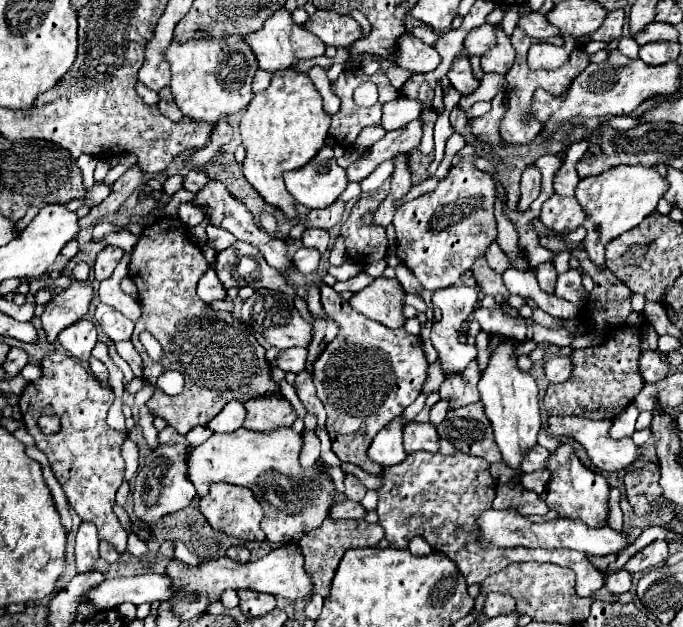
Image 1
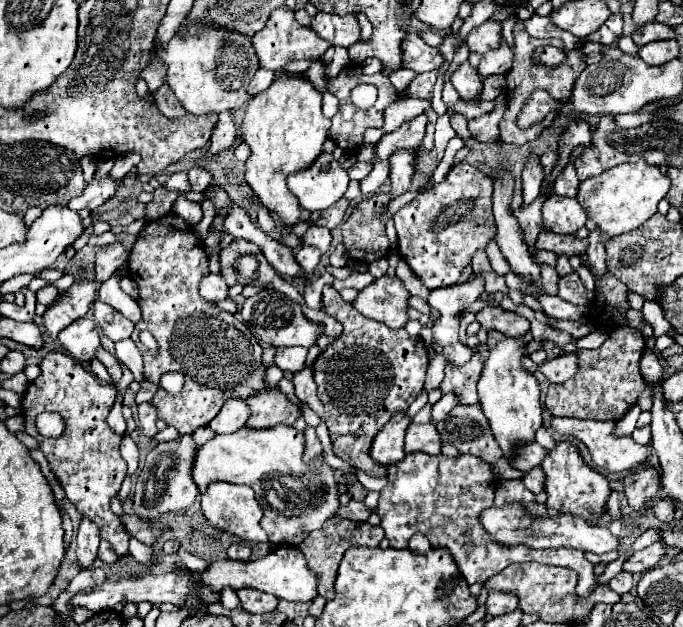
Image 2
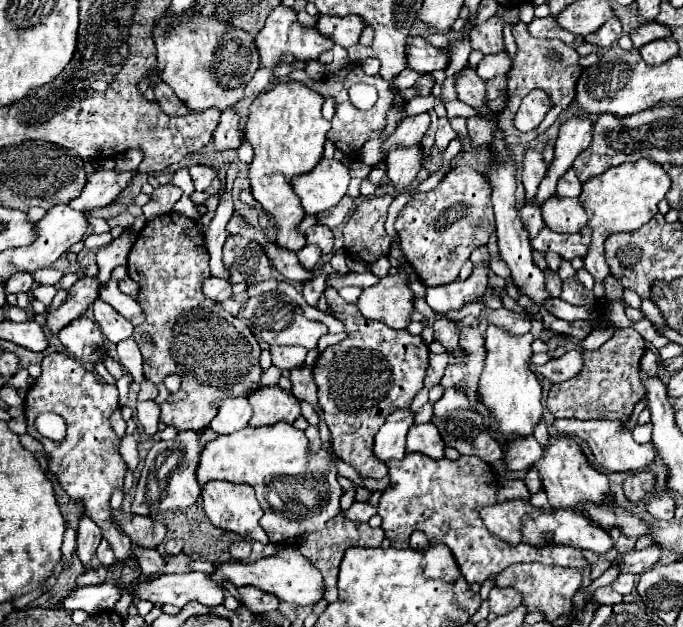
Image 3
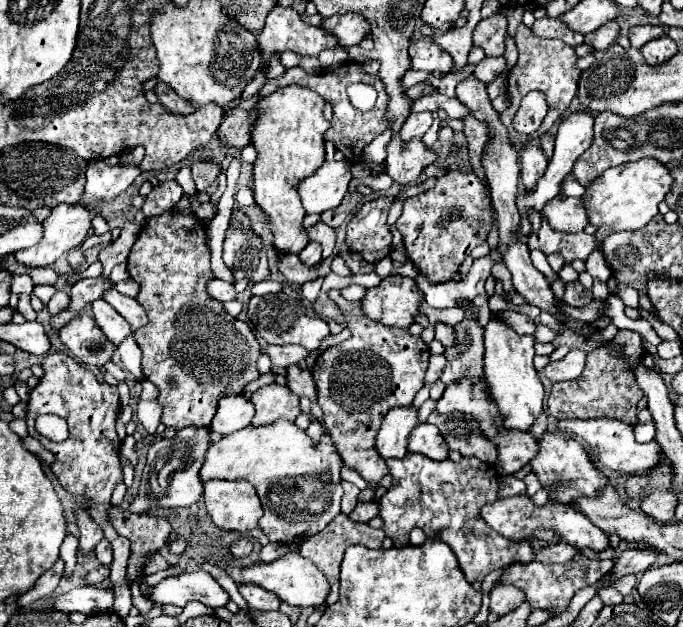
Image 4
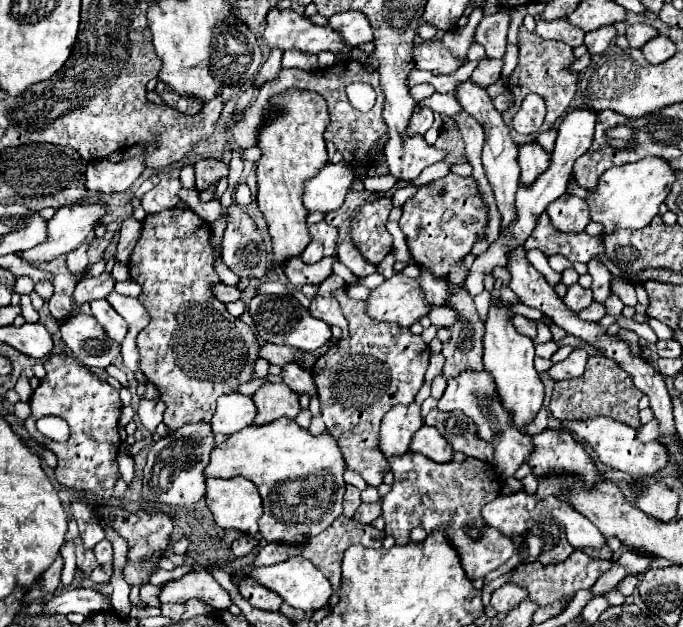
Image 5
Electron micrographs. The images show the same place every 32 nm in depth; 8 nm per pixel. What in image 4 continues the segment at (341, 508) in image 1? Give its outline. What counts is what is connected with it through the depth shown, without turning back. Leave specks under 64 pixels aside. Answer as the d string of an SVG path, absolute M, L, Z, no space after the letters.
M360 502L356 504L356 508L348 514L348 518L352 518L354 522L370 522L374 516L378 516L378 504L376 502Z

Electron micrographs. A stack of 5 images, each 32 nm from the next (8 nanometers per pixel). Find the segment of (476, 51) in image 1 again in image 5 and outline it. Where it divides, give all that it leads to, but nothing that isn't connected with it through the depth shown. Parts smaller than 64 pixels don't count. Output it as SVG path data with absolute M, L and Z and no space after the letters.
M502 8L492 16L482 18L474 32L474 42L486 48L488 58L502 58L506 52L506 32L508 32L508 12Z

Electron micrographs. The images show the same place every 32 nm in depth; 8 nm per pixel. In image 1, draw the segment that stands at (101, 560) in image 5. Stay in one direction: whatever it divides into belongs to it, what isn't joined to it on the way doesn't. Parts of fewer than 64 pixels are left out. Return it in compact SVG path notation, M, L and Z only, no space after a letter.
M100 542L100 558L106 562L118 562L120 552L116 552L116 548L112 548L112 544L108 542Z

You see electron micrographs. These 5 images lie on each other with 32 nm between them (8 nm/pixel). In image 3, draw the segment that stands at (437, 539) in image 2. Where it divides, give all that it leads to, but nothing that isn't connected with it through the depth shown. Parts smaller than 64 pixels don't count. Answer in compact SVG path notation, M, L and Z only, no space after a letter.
M406 454L404 460L392 460L388 462L388 476L390 484L382 492L382 498L378 502L378 514L382 518L382 530L386 532L386 538L390 540L390 546L394 548L408 548L408 538L412 536L414 530L420 530L428 536L430 544L446 544L452 550L452 556L456 558L464 578L468 584L482 584L486 578L502 572L508 564L514 562L542 562L542 564L556 564L556 566L570 566L570 568L580 568L584 574L584 584L580 586L580 591L584 592L590 584L592 578L588 576L590 572L590 562L582 556L580 550L568 548L568 546L548 546L548 548L534 548L528 544L518 544L510 546L500 542L496 536L488 534L484 522L480 520L480 510L484 506L492 506L496 502L496 490L498 490L498 480L490 464L476 456L460 456L458 460L432 460L430 456L424 454Z

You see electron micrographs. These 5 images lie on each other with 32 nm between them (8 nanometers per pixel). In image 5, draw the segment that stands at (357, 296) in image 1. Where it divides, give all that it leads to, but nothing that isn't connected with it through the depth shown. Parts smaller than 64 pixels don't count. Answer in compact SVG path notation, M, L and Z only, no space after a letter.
M394 274L374 288L366 300L368 316L410 328L428 312L428 302L416 278Z

